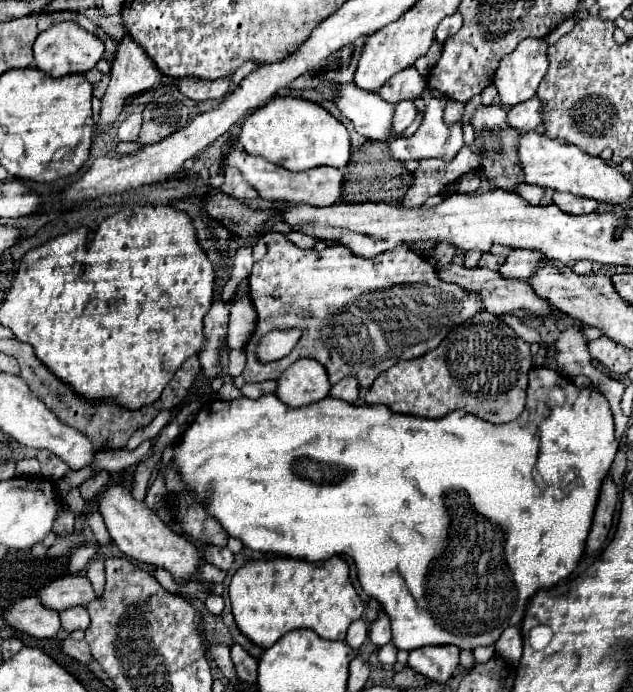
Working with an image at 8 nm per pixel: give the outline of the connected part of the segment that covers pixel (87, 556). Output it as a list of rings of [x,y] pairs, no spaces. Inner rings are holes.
[[[95,544],[79,548],[72,552],[69,560],[69,570],[67,575],[72,575],[75,572],[82,570],[95,556],[99,549],[100,545]]]

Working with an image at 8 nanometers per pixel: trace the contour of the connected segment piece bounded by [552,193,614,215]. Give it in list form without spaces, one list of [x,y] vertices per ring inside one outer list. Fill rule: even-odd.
[[[554,193],[552,201],[564,211],[564,213],[570,213],[570,215],[588,215],[588,213],[594,213],[594,211],[614,211],[610,205],[602,205],[594,199],[582,199],[582,197],[576,197],[576,195],[566,195],[566,193]]]

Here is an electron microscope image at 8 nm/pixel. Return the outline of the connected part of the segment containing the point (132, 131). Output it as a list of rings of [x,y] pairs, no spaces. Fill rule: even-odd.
[[[128,115],[118,127],[118,139],[120,141],[138,141],[140,127],[142,127],[142,115]]]

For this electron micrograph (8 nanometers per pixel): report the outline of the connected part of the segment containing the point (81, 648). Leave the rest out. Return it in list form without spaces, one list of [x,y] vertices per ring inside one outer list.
[[[64,639],[62,641],[62,651],[68,653],[70,657],[78,659],[80,663],[90,663],[92,661],[92,655],[86,647],[86,641],[76,641],[76,639]]]

